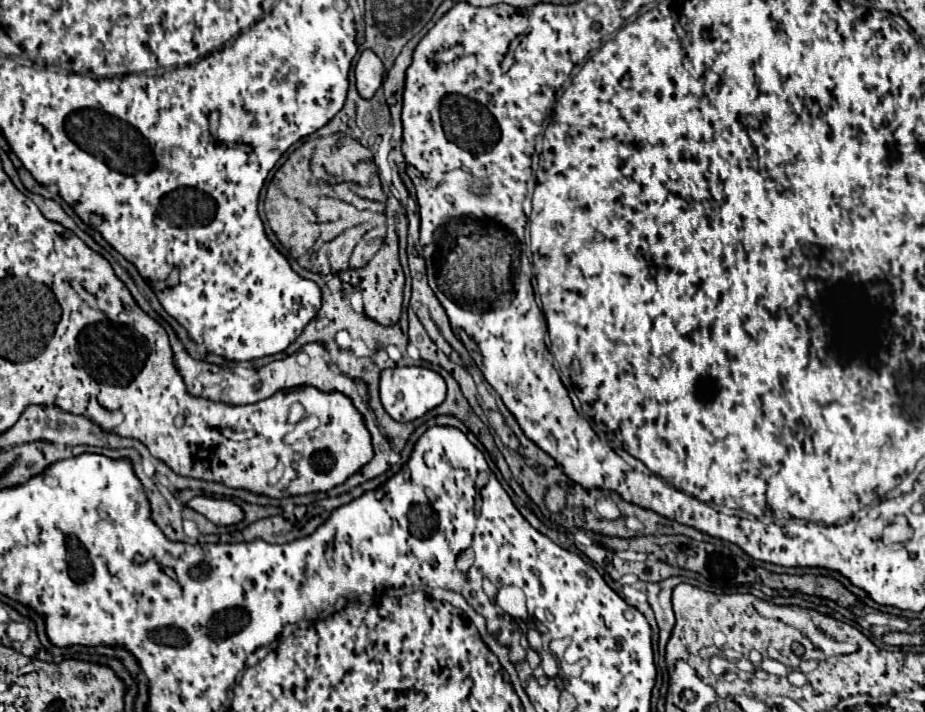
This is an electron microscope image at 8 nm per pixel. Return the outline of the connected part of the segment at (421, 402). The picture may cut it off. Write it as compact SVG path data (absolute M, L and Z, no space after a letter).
M395 367L395 369L385 369L381 373L379 381L379 393L385 411L395 419L395 421L413 421L423 417L427 411L439 407L445 401L447 395L447 385L445 379L427 367Z

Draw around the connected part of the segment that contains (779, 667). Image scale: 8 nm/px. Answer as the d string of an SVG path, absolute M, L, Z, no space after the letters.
M764 658L760 663L760 668L769 674L777 674L779 678L786 677L790 672L786 665L770 658Z

